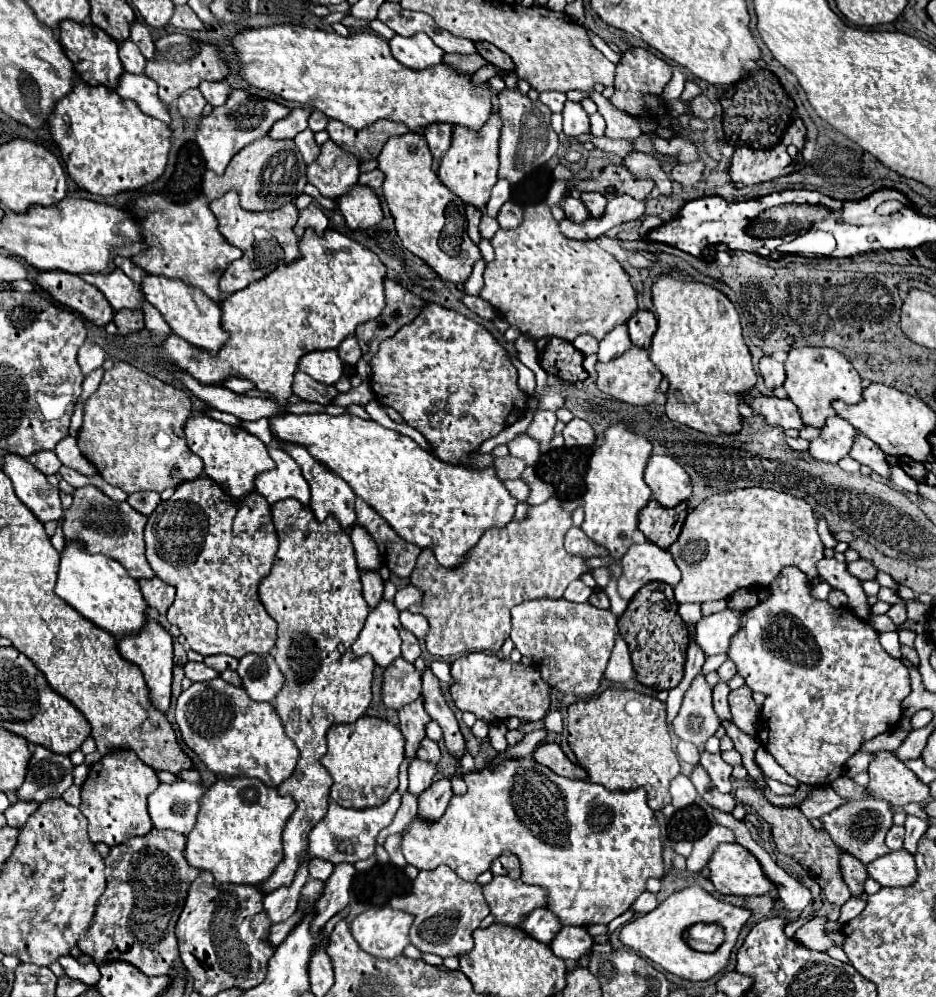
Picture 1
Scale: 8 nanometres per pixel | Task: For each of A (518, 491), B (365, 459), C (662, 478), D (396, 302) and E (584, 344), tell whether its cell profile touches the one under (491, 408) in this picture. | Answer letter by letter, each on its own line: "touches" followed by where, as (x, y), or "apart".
A: apart
B: touches (442, 460)
C: apart
D: touches (396, 332)
E: apart

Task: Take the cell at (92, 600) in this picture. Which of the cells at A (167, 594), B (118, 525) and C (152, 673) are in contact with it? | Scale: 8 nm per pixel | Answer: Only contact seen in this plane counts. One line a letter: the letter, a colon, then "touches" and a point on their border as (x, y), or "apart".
A: touches (142, 594)
B: touches (105, 556)
C: touches (134, 634)

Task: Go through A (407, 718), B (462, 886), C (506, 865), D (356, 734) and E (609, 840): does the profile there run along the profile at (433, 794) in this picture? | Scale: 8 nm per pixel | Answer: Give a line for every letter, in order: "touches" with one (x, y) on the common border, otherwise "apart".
A: apart
B: apart
C: apart
D: apart
E: touches (439, 817)

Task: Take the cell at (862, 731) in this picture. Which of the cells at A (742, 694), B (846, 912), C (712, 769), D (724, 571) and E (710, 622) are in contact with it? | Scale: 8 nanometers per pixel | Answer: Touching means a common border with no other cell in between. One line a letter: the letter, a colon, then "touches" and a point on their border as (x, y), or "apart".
A: touches (758, 721)
B: apart
C: apart
D: touches (794, 567)
E: touches (737, 631)

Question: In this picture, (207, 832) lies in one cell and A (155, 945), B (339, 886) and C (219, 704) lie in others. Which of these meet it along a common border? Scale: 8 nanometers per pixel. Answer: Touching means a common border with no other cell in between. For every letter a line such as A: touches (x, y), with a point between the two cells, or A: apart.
A: touches (187, 859)
B: apart
C: touches (253, 778)

